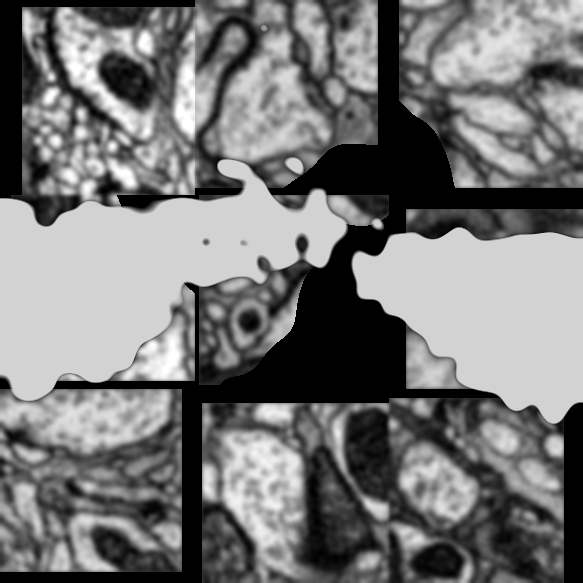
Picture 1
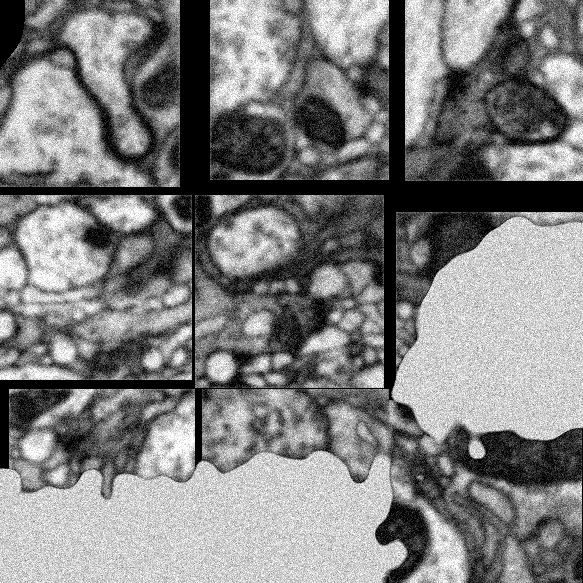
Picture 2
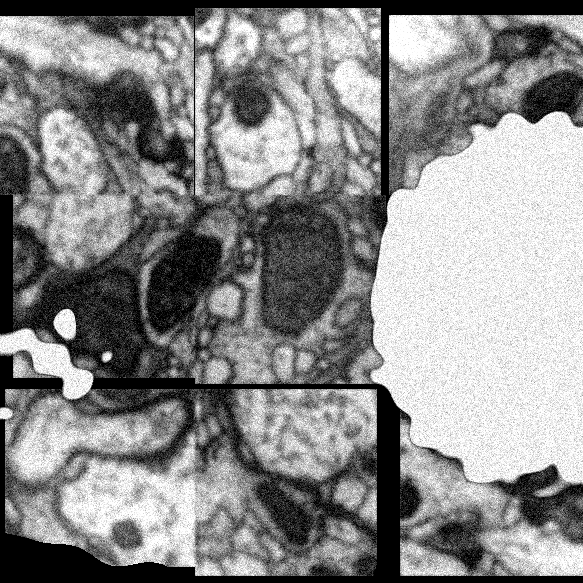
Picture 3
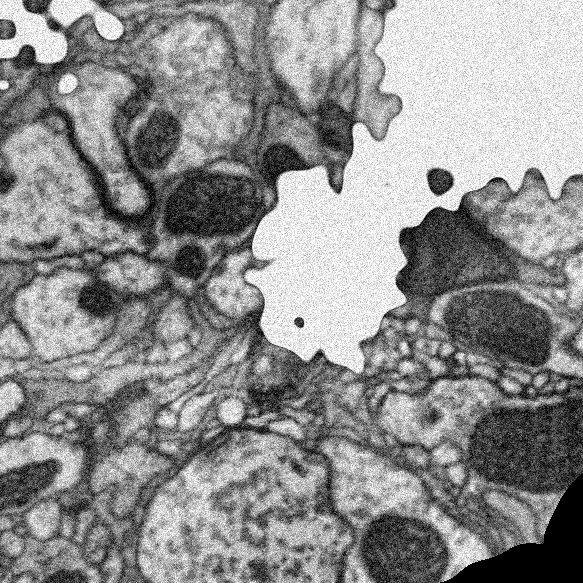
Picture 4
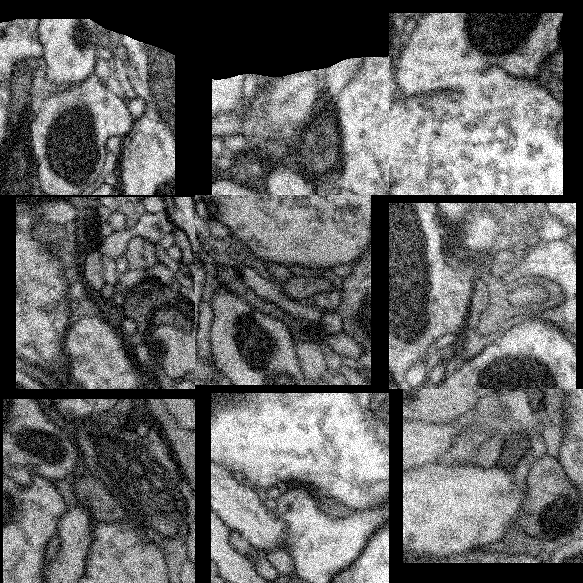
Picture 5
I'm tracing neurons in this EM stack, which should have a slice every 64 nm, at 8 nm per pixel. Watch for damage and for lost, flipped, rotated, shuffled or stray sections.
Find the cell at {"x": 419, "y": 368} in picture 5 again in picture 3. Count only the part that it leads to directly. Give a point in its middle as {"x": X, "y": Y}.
{"x": 283, "y": 356}

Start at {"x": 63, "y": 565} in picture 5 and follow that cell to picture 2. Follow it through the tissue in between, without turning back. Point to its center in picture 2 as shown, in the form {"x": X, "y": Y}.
{"x": 129, "y": 213}

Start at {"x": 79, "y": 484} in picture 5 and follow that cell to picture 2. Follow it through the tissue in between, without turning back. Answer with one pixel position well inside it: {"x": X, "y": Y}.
{"x": 132, "y": 251}

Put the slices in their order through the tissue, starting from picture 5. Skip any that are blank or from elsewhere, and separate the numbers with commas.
5, 1, 2, 4, 3

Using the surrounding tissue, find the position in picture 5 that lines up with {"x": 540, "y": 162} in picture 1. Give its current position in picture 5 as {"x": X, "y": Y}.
{"x": 257, "y": 572}

